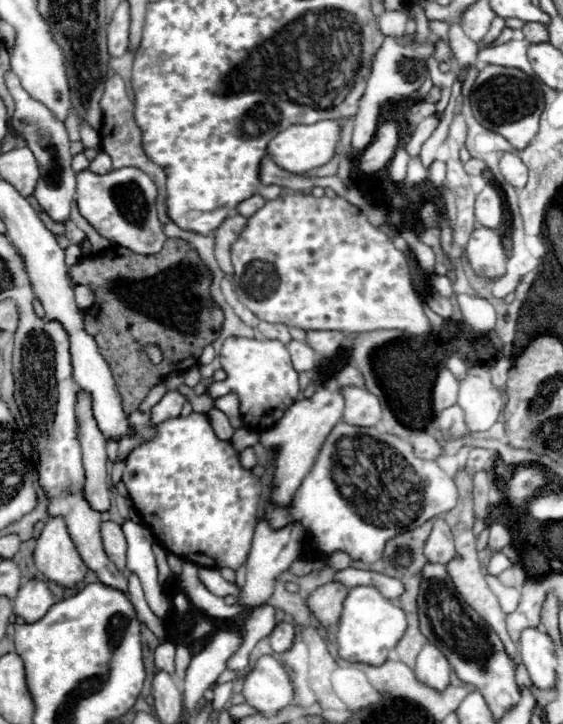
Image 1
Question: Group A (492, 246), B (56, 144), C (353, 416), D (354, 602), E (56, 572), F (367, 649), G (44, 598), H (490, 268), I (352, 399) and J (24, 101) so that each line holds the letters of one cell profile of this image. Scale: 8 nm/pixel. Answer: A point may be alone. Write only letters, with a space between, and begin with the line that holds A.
A H
B J
C I
D F
E
G

